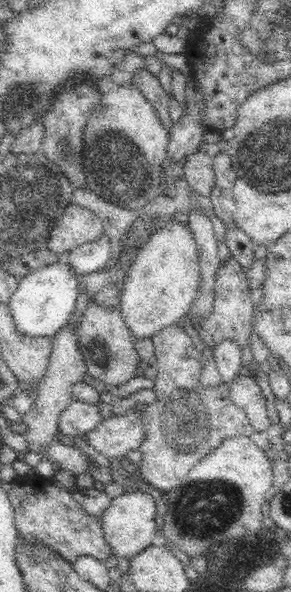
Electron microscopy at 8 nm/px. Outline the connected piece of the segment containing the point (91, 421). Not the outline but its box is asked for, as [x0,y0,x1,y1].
[58,401,104,438]

